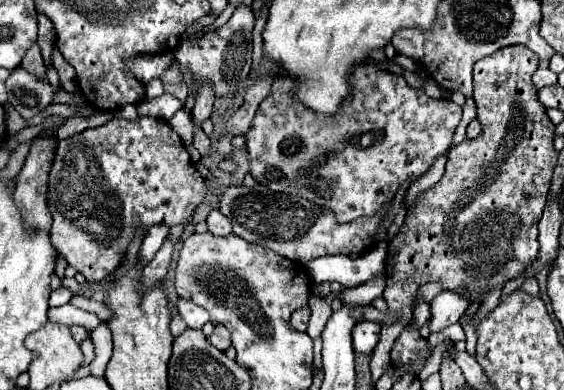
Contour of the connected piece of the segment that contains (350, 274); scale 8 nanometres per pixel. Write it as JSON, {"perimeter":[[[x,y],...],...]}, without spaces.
{"perimeter":[[[380,241],[360,257],[348,257],[348,255],[318,257],[306,263],[306,269],[310,273],[310,279],[316,284],[335,281],[343,286],[354,288],[374,277],[384,275],[386,249],[388,243]]]}

